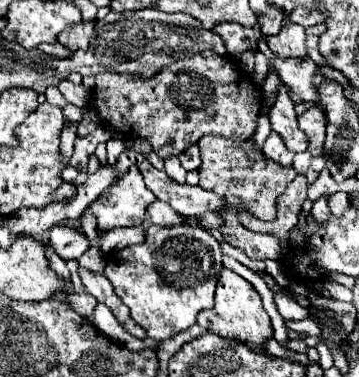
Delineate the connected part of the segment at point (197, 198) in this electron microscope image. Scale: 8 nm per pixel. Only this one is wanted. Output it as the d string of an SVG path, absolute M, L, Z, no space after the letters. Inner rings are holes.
M123 151L117 161L117 177L121 177L127 171L127 161L135 165L143 179L145 185L155 193L157 199L173 205L177 213L195 219L201 213L223 213L227 201L219 197L213 191L201 189L201 187L191 187L191 185L179 185L173 179L169 179L163 171L155 169L143 155L129 151Z

